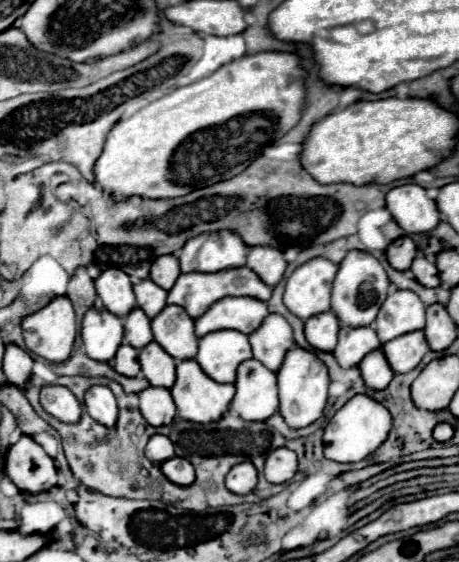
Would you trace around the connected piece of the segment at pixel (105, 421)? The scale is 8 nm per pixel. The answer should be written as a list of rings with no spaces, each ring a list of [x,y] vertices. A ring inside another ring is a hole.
[[[91,385],[85,391],[85,407],[89,415],[105,427],[113,427],[117,421],[117,401],[109,387]]]

